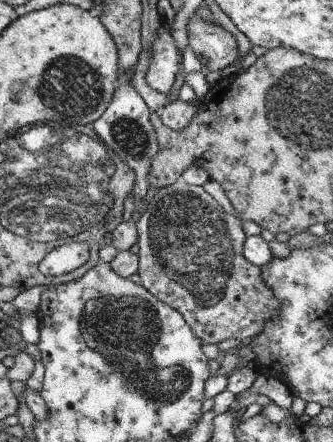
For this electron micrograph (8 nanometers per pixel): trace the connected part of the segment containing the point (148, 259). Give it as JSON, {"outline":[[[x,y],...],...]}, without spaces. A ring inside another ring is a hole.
{"outline":[[[180,179],[168,187],[151,192],[136,225],[139,233],[138,273],[142,287],[175,309],[204,344],[257,336],[265,323],[278,314],[278,302],[265,286],[260,268],[249,263],[242,255],[246,236],[241,228],[241,219],[225,213],[202,186],[191,186]]]}

